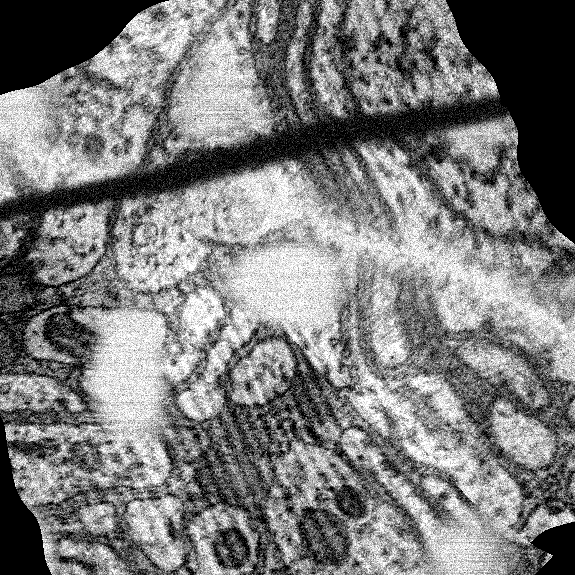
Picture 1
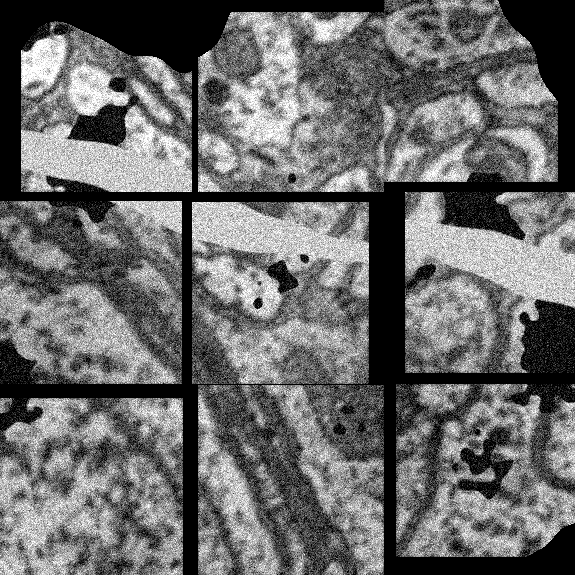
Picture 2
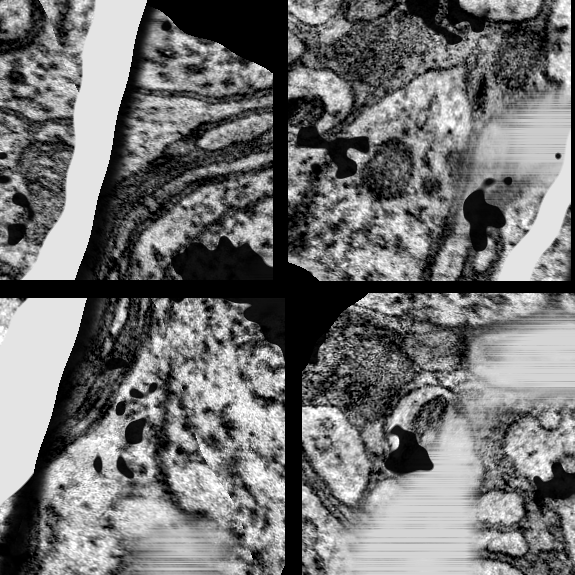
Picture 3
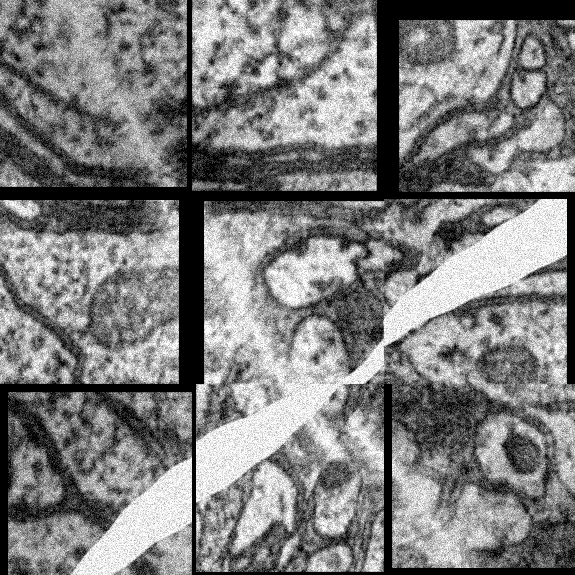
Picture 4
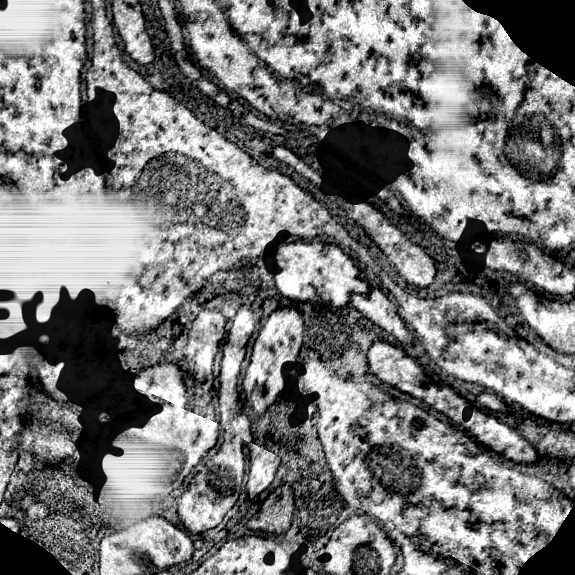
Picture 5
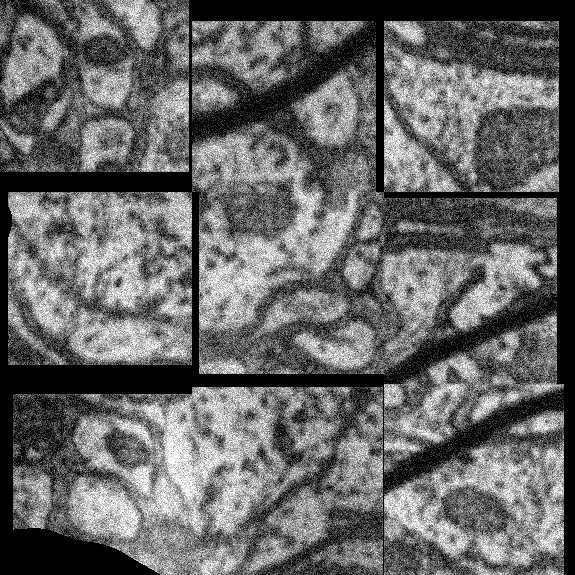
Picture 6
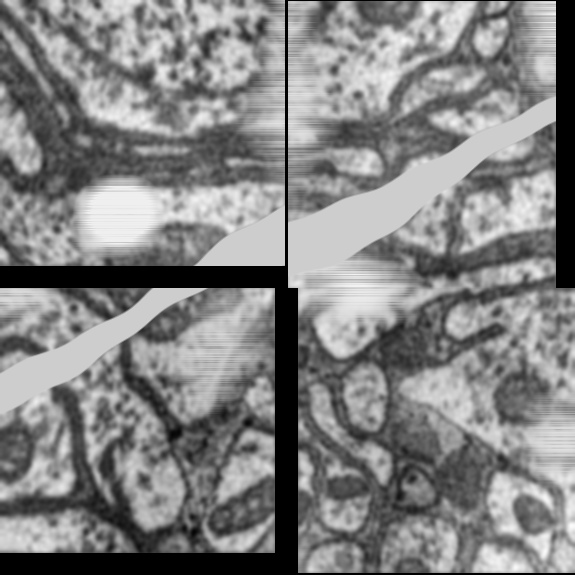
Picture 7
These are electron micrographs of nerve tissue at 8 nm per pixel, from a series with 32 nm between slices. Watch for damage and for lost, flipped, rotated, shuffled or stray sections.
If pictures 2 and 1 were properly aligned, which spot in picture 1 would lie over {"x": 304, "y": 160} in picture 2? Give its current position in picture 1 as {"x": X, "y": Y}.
{"x": 282, "y": 422}

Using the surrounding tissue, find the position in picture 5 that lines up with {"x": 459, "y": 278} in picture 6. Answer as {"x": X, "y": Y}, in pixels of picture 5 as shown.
{"x": 307, "y": 227}

